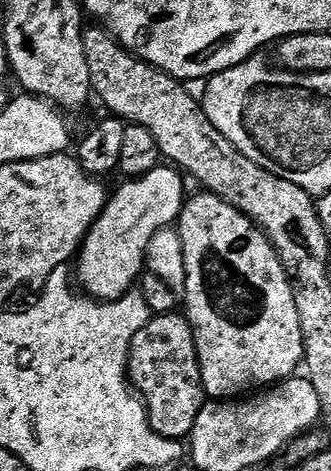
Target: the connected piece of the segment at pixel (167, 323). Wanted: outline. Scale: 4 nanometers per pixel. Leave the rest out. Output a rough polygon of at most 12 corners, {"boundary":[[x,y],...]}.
{"boundary":[[186,313],[134,337],[128,377],[164,438],[195,429],[207,394]]}

